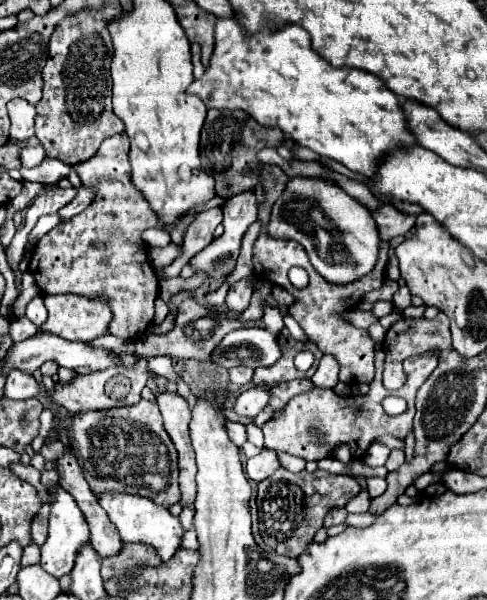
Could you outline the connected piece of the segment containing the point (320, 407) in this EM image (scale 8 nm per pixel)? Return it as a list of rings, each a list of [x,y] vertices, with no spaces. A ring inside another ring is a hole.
[[[376,352],[376,378],[370,383],[370,392],[366,396],[336,396],[332,390],[326,388],[314,388],[306,394],[294,396],[288,406],[282,410],[282,414],[276,420],[268,420],[264,430],[264,446],[270,450],[282,450],[294,456],[300,456],[304,460],[322,460],[322,458],[336,458],[336,450],[342,444],[350,446],[350,454],[354,460],[360,460],[368,446],[384,436],[396,436],[406,438],[408,432],[412,432],[412,418],[414,418],[414,396],[418,388],[426,382],[426,378],[436,368],[438,358],[434,356],[412,356],[404,360],[404,372],[406,372],[406,384],[396,392],[408,402],[408,410],[400,416],[388,416],[382,408],[382,400],[390,396],[390,392],[382,388],[382,372],[384,372],[384,352]],[[312,430],[318,430],[322,438],[314,436]]]

